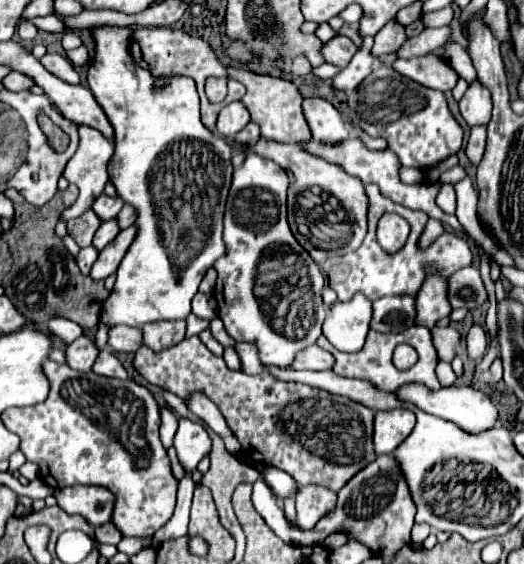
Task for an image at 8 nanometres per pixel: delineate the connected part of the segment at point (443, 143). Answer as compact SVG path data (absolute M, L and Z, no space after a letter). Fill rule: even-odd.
M375 67L375 71L363 79L363 83L349 93L349 109L353 121L371 137L383 137L389 143L389 149L399 157L403 167L415 167L419 171L427 171L439 161L455 155L463 145L463 129L451 115L447 107L447 99L441 91L423 87L403 75L399 75L393 67Z

